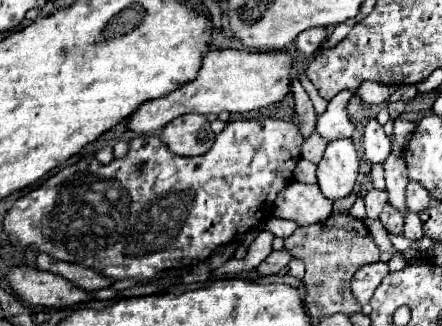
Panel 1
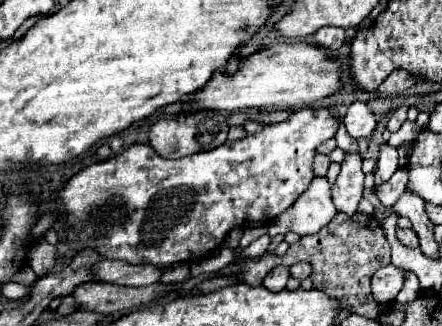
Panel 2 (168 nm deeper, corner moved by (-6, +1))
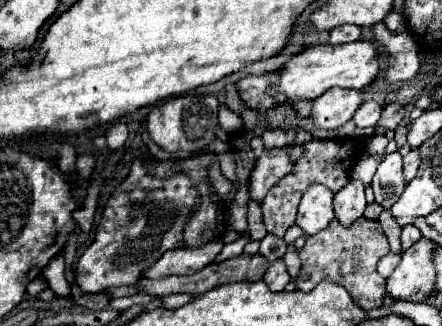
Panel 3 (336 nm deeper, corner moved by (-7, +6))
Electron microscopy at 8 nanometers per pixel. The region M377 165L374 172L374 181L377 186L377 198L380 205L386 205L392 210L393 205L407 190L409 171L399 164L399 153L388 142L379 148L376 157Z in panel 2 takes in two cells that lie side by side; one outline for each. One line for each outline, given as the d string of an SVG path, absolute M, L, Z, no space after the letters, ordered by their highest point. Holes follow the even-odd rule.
M386 142L379 148L379 154L376 160L376 171L373 171L374 181L377 187L381 187L382 184L388 182L392 175L394 175L394 172L401 167L399 164L398 150L395 147L391 147L388 142Z
M400 167L394 172L388 182L383 183L381 187L377 187L377 198L380 205L386 205L388 210L392 210L393 205L407 190L407 183L409 181L409 171L407 168Z

